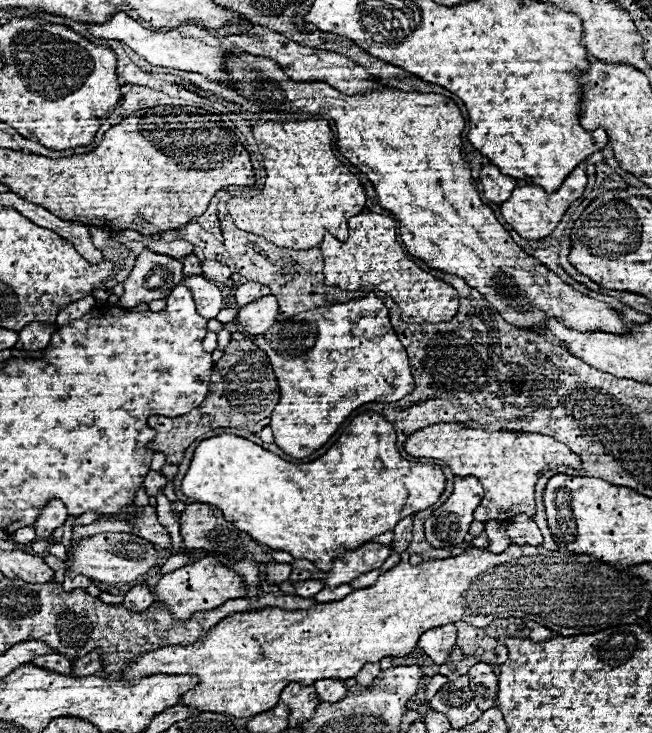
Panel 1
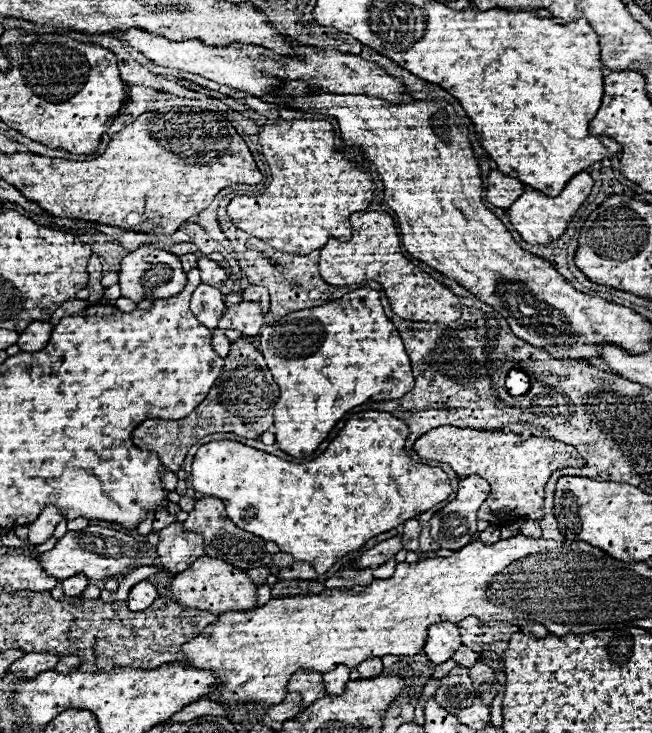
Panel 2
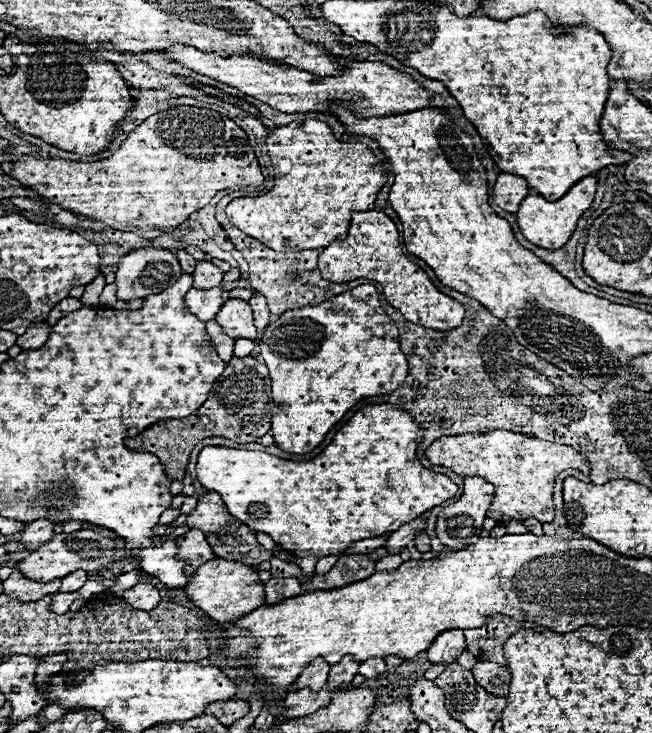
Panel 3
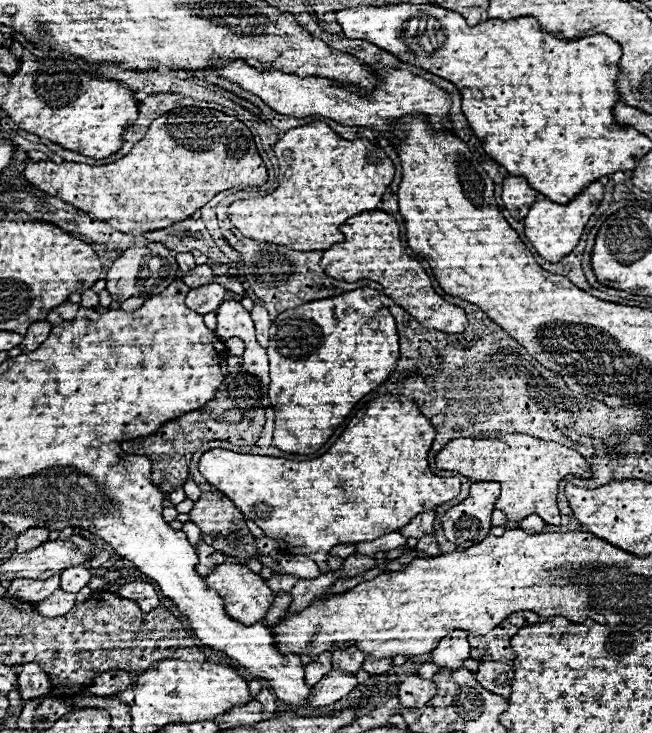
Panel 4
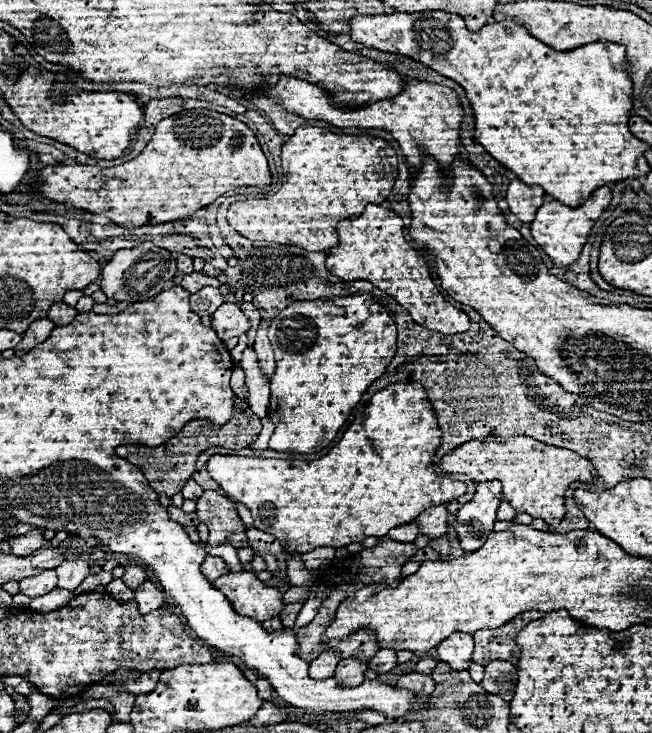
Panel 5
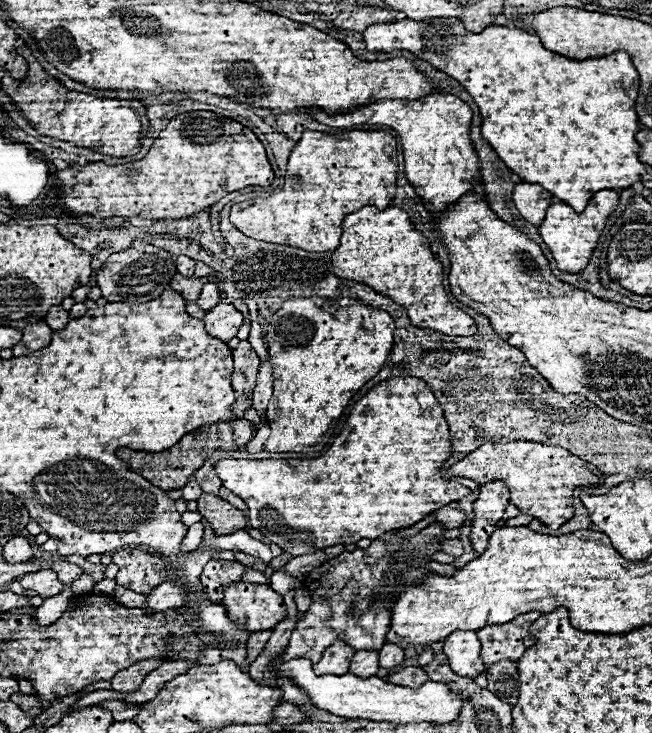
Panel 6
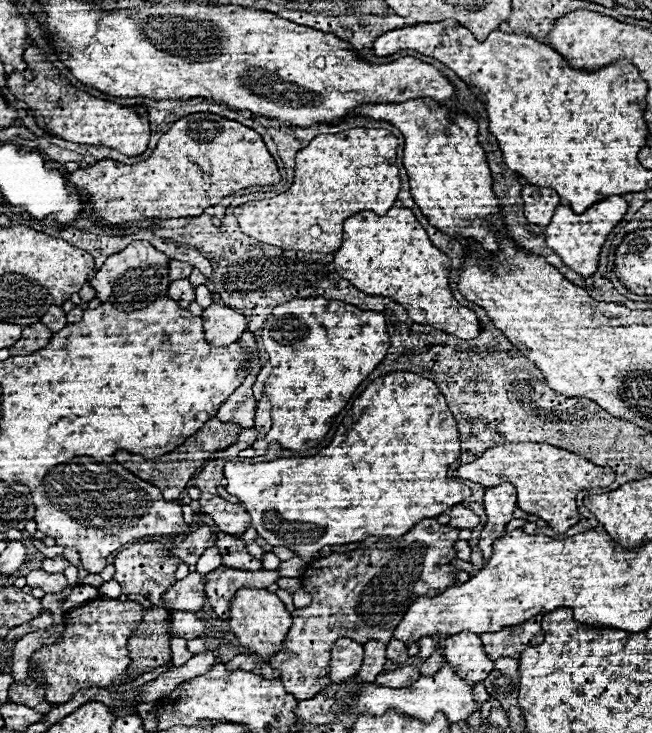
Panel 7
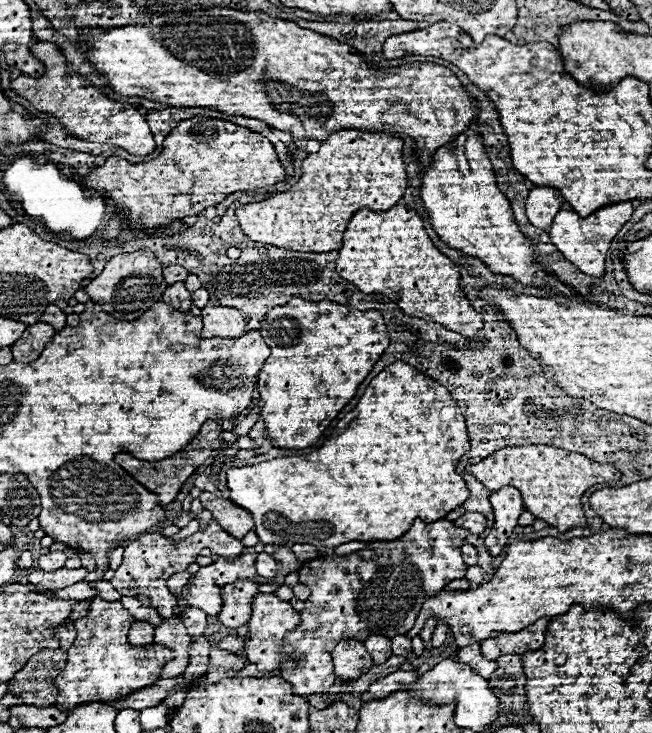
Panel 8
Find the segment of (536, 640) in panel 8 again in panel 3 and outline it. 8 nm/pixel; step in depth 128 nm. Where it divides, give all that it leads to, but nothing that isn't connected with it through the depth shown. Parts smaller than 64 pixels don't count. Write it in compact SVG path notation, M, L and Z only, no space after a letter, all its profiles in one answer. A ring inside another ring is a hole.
M494 616L486 622L486 626L476 630L466 630L468 652L474 654L478 660L490 660L506 666L504 658L504 644L506 640L518 632L520 628L534 628L534 622L518 622L510 616Z

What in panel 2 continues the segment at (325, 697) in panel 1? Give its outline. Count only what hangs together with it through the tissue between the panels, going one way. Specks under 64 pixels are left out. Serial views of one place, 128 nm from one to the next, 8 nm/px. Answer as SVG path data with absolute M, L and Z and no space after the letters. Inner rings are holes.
M338 666L330 672L324 674L324 686L326 686L326 692L328 694L342 694L344 688L346 688L346 682L350 680L350 668L346 666Z

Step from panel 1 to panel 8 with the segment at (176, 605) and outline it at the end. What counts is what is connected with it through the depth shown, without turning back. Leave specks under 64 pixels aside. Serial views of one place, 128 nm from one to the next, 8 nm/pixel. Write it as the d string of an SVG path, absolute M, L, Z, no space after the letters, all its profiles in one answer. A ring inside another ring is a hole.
M256 594L252 602L252 620L248 622L250 626L250 636L246 638L244 644L244 654L248 662L256 664L258 670L262 672L274 672L282 668L282 662L288 660L288 654L284 652L284 638L288 632L292 632L300 624L300 614L290 606L290 602L280 600L276 594Z

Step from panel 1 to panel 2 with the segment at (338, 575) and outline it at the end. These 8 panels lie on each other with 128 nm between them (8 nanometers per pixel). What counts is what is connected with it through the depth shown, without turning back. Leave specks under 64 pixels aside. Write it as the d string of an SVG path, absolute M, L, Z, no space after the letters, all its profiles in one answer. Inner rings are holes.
M398 534L398 536L390 538L390 540L384 540L380 544L376 544L370 550L364 550L362 556L354 560L354 564L358 564L358 568L376 568L376 566L388 562L400 550L404 550L404 544L402 544L402 536Z

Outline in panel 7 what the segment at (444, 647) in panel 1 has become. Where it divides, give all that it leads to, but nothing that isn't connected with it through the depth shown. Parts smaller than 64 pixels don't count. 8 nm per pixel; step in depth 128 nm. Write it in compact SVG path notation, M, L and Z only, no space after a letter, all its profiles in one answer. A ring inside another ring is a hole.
M462 632L450 636L444 642L444 658L458 668L460 676L470 682L484 682L490 670L494 670L494 662L484 654L480 636L472 632Z

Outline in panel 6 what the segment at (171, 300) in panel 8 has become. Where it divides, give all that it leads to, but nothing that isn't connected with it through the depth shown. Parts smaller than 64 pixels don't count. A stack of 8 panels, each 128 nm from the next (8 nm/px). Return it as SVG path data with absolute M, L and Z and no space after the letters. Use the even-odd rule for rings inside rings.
M176 274L174 280L170 282L170 288L176 290L178 294L182 294L182 298L186 302L194 302L194 300L198 300L198 292L202 290L202 284L206 284L206 282L216 282L216 278L208 278L208 276L204 276L204 278L194 278L194 276L184 278L184 276Z

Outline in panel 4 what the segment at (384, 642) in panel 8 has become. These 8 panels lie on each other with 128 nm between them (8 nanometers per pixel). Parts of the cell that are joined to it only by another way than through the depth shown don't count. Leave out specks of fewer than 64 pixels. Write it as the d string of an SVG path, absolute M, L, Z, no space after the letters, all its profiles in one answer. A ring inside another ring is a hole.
M332 668L328 676L324 676L310 694L308 706L330 706L336 700L344 698L348 692L352 692L358 686L358 680L352 672L344 672L344 670L336 670Z

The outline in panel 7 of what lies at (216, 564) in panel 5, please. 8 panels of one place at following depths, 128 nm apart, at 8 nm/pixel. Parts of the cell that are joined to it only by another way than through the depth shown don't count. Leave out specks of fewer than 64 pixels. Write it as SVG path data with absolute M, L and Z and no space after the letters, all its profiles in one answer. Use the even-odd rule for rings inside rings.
M220 566L214 572L206 574L208 576L208 602L222 620L230 620L230 604L234 600L234 594L240 588L266 588L278 580L276 570L258 570L258 572L246 572L246 570L236 570L236 568L226 568Z

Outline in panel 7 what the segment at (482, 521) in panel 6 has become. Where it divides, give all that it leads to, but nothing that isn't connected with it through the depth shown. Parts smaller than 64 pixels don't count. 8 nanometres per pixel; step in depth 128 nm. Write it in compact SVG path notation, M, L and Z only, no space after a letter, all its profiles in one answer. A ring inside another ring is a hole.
M510 482L488 488L484 494L484 508L488 514L488 524L480 534L478 546L482 550L482 556L488 558L494 550L494 540L498 540L506 532L506 524L514 518L512 514L516 508L516 488Z

